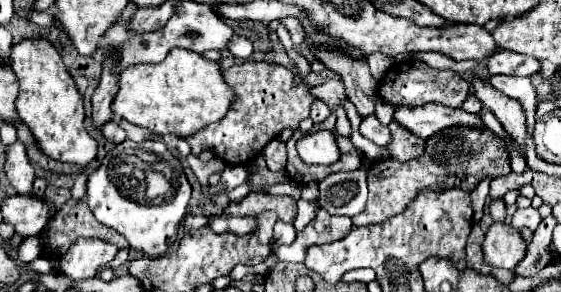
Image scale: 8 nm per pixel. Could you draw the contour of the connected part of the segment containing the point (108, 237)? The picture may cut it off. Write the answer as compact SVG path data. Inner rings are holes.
M69 199L55 213L53 221L47 225L47 231L43 231L43 239L51 251L63 255L79 237L95 237L117 247L127 247L127 241L119 233L95 219L85 201Z

